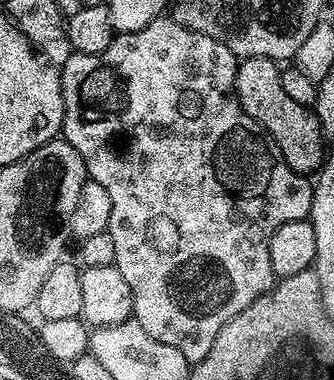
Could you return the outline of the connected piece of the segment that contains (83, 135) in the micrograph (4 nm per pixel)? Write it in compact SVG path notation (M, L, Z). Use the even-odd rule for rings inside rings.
M161 16L146 27L140 28L139 31L132 31L131 34L119 33L112 40L112 44L108 44L108 48L104 48L104 52L99 54L71 53L70 58L60 68L62 95L64 96L64 116L62 117L60 134L68 144L72 144L72 148L76 148L76 152L80 152L80 156L86 165L89 181L101 184L108 191L110 199L112 199L112 220L110 221L108 232L112 236L112 244L116 244L114 265L117 266L120 276L124 276L124 281L127 282L128 288L132 288L132 304L134 305L132 316L143 326L144 332L148 332L148 336L152 336L152 340L156 340L160 344L168 344L171 348L176 348L176 352L180 352L180 356L184 356L184 360L191 364L204 360L204 356L208 356L208 351L212 348L212 343L216 341L220 328L224 328L224 324L228 324L228 320L232 320L232 316L236 316L236 312L244 312L244 308L248 308L248 304L252 304L252 300L259 298L263 292L274 285L276 276L272 272L272 260L268 260L268 240L272 240L272 232L276 232L276 228L280 228L280 224L288 224L292 220L300 220L301 218L309 219L310 209L312 208L314 188L311 179L305 174L298 174L288 164L288 160L284 160L280 148L276 148L276 144L270 139L270 135L267 134L265 128L256 120L252 120L252 116L248 116L243 112L242 105L238 102L238 96L234 92L238 63L239 59L236 55L228 48L224 48L224 44L220 44L220 40L212 40L212 36L204 36L200 32L192 32L188 28L176 24L173 17Z

